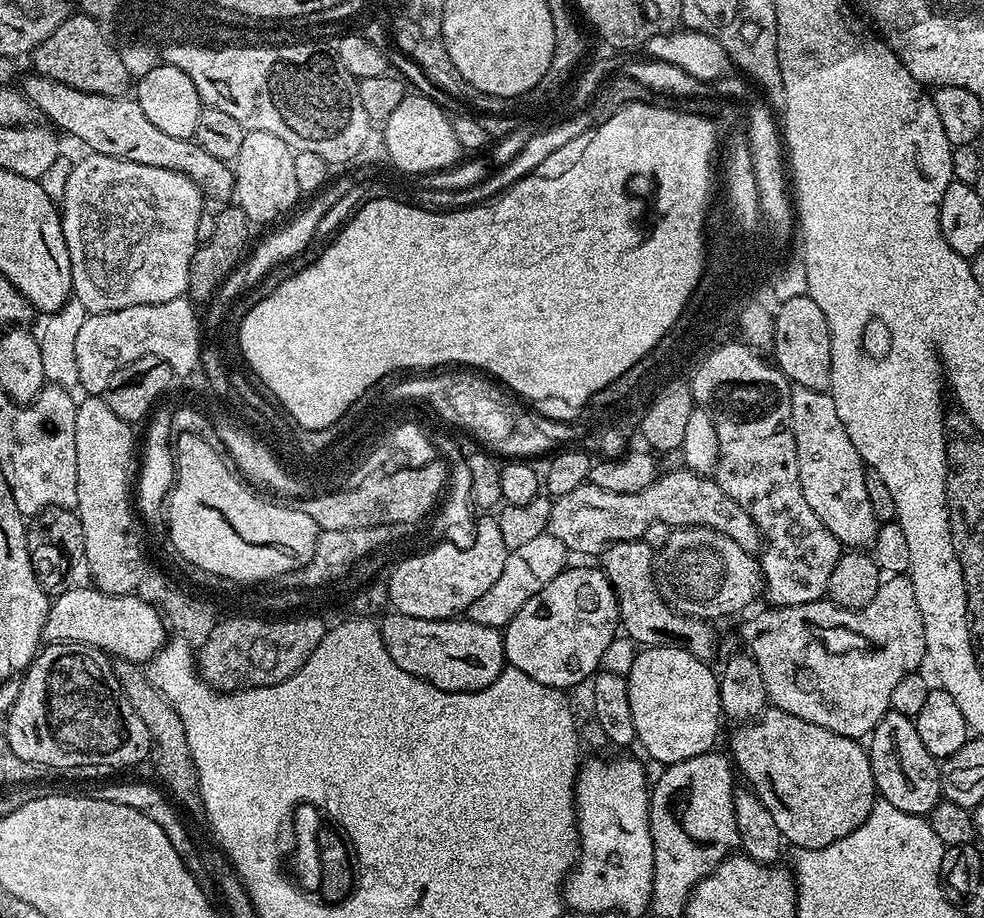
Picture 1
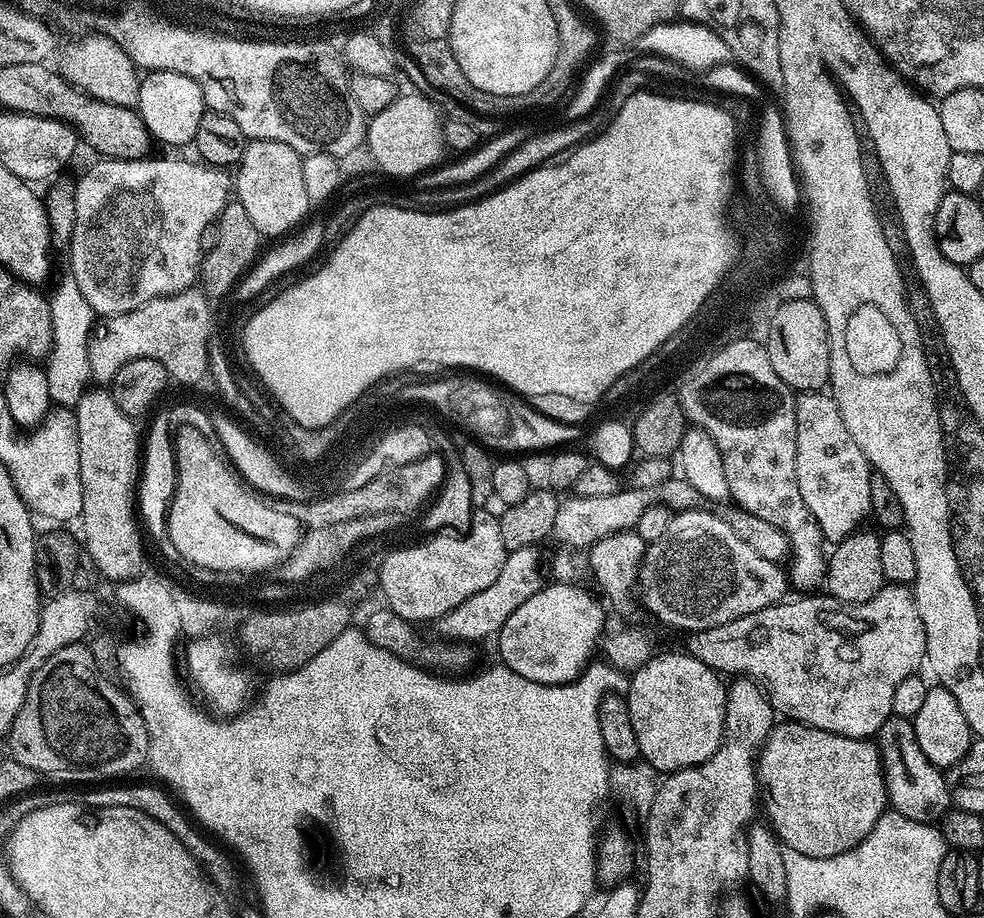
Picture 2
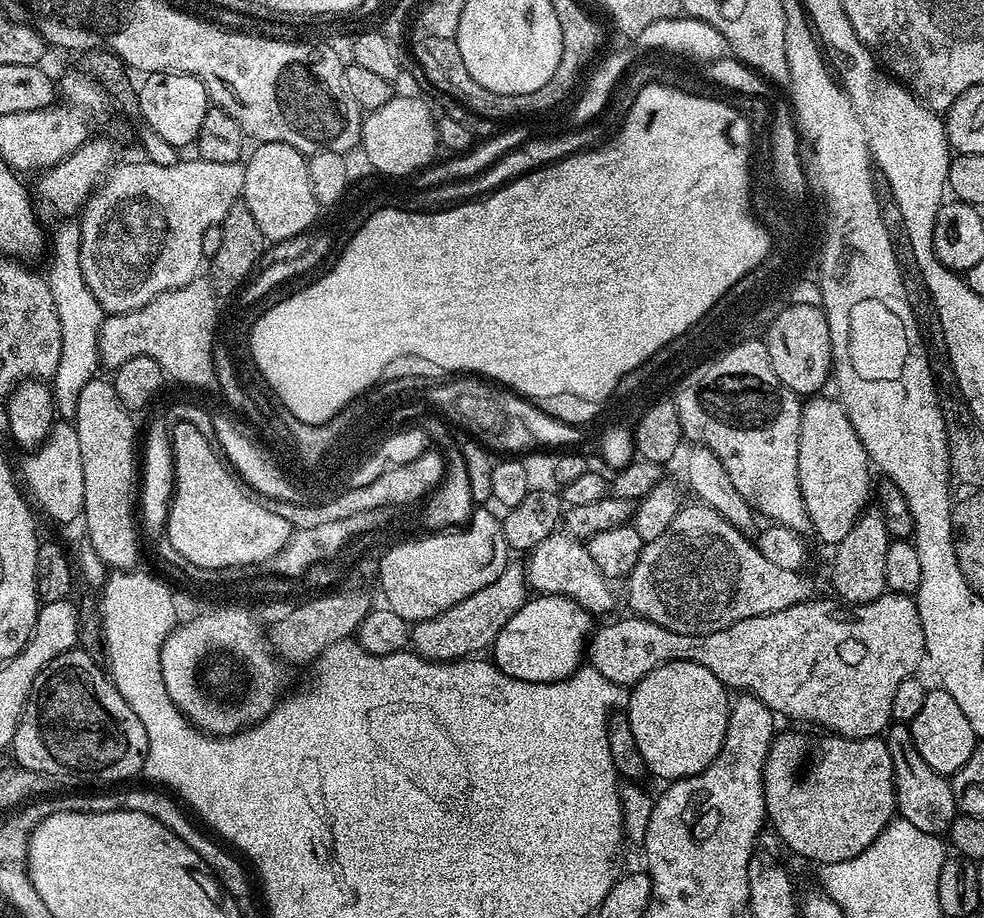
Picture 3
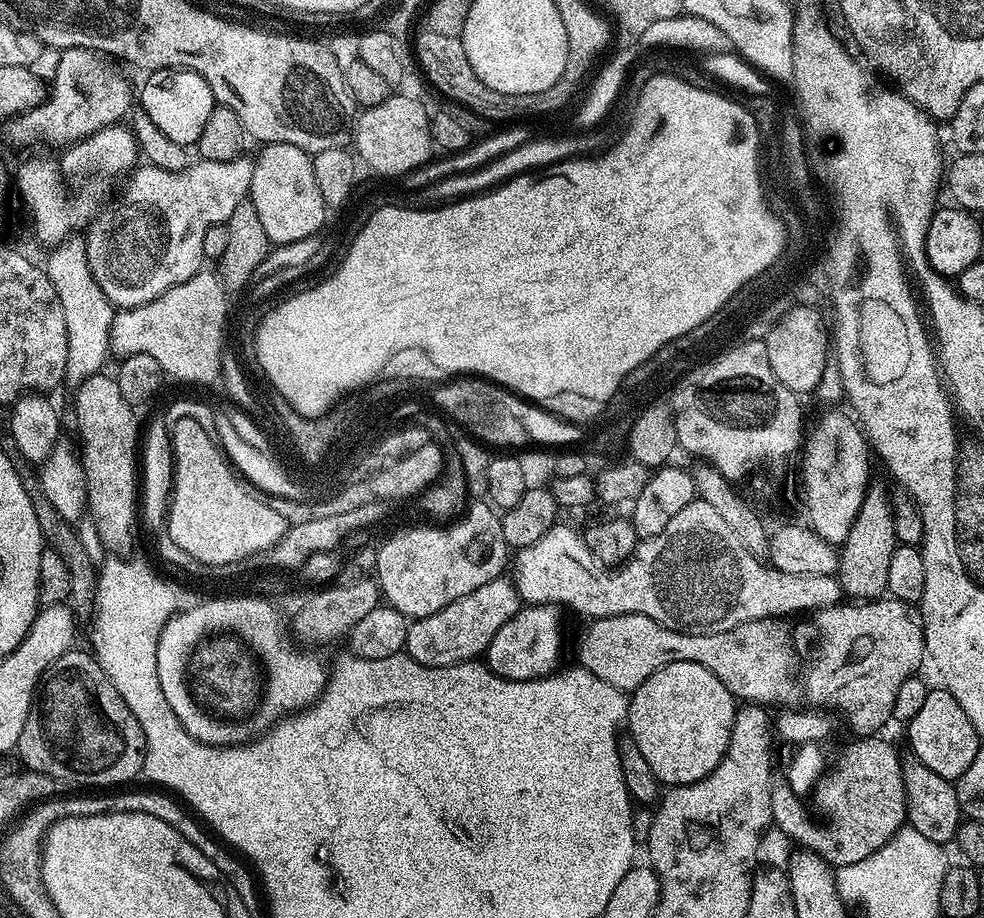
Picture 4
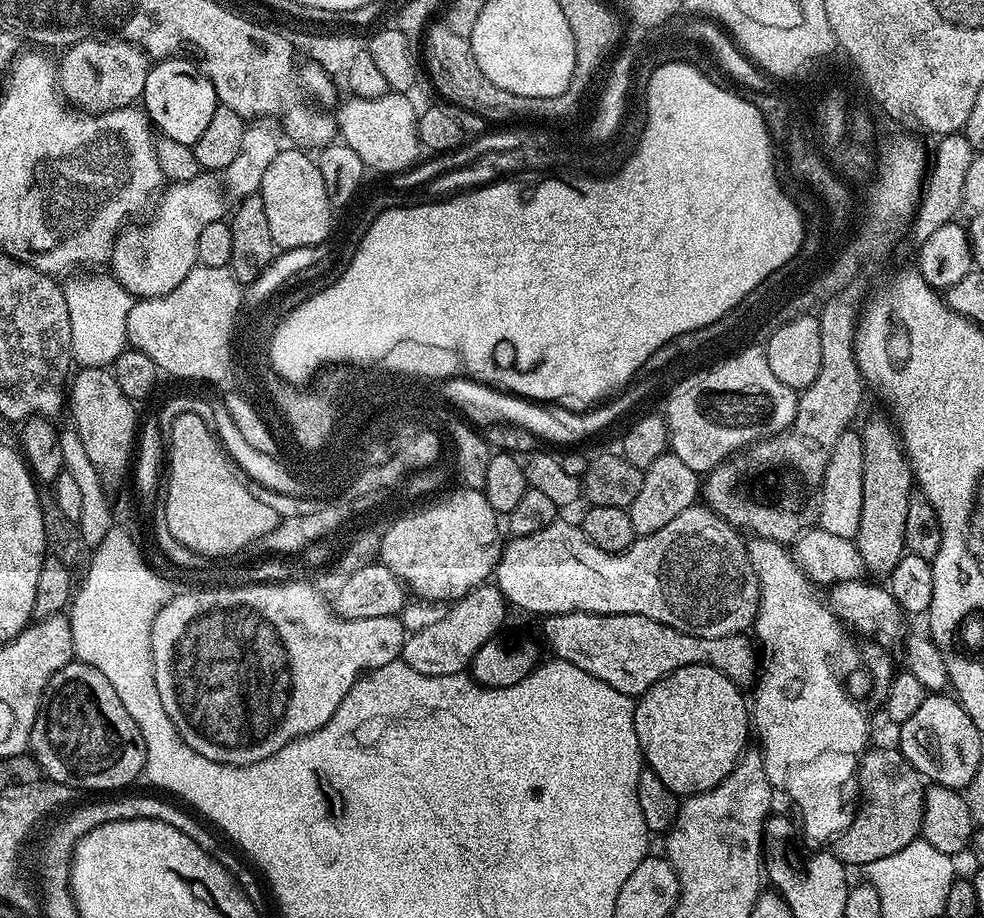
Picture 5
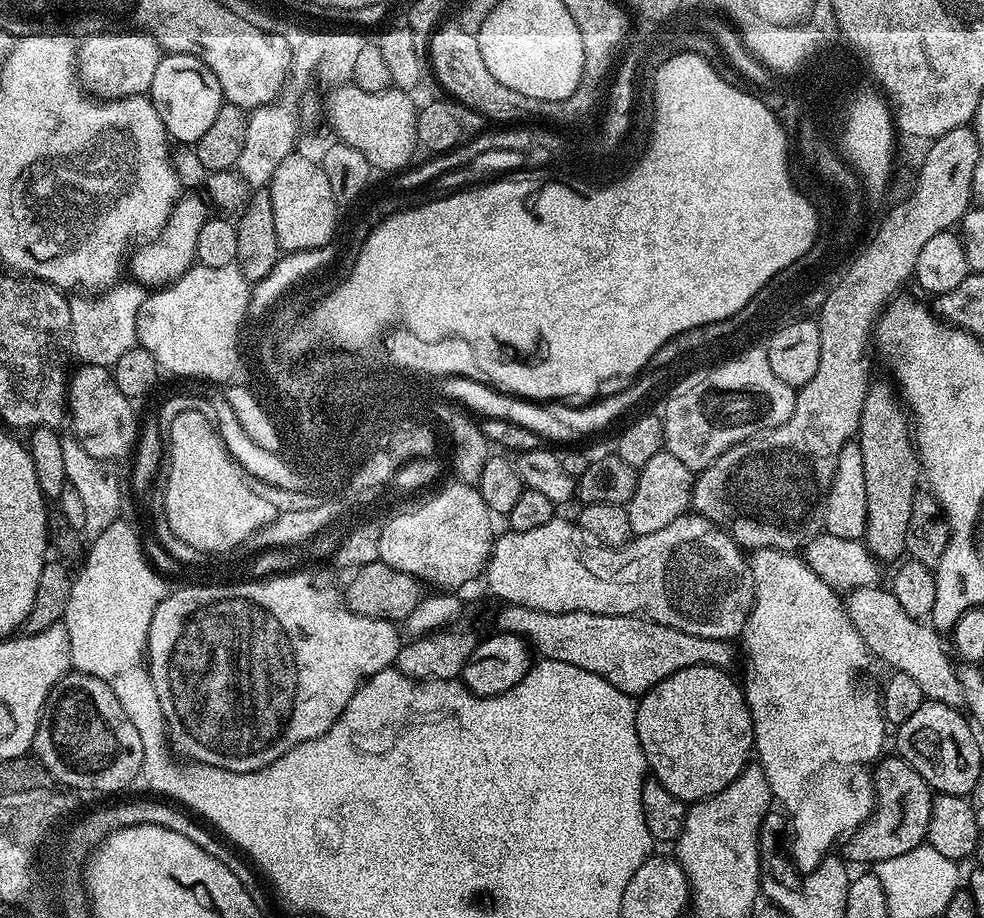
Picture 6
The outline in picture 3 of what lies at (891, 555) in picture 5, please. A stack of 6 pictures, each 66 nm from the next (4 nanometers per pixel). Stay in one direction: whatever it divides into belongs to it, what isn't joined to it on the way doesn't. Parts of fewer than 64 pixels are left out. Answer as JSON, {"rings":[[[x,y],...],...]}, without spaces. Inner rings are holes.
{"rings":[[[872,506],[857,518],[850,534],[846,534],[846,538],[842,538],[842,542],[835,545],[836,557],[832,560],[832,588],[845,605],[868,604],[884,595],[888,588],[886,550],[889,543],[886,522],[882,518],[879,507]]]}

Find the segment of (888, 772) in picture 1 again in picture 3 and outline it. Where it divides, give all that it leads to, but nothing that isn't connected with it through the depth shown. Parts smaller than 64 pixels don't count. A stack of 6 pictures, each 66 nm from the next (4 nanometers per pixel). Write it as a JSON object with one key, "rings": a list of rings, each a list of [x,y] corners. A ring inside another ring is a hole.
{"rings":[[[893,723],[887,729],[886,739],[896,787],[896,810],[899,819],[910,822],[910,826],[918,826],[918,830],[926,830],[926,834],[943,837],[952,825],[953,818],[958,815],[949,777],[926,766],[922,754],[918,754],[914,746],[912,729],[907,723]]]}

